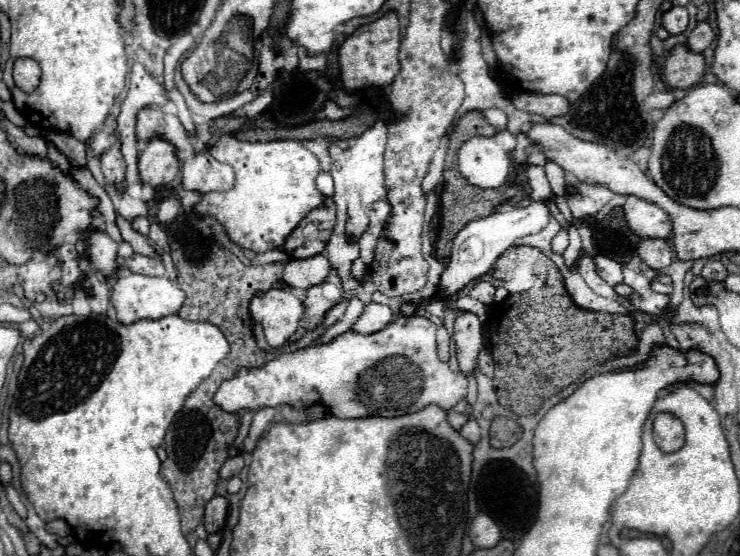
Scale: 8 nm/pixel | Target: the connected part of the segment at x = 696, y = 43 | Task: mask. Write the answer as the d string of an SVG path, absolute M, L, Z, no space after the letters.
M698 21L698 25L694 27L694 31L688 37L688 47L694 53L702 53L704 49L710 47L710 43L714 41L714 31L706 21Z

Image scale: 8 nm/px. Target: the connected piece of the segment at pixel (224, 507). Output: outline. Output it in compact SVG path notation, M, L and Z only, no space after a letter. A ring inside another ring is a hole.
M216 495L206 503L206 513L204 513L204 525L208 533L218 533L224 527L228 513L228 499Z

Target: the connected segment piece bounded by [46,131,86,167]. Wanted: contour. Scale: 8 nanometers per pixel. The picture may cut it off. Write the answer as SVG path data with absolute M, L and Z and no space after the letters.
M46 133L46 137L68 157L72 167L84 167L86 165L86 147L82 141L74 139L68 133Z

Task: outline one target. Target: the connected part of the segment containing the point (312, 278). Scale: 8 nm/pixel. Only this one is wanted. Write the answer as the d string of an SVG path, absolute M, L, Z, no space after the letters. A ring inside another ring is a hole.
M322 254L308 259L290 259L284 269L284 281L296 289L320 285L330 273L330 261Z

